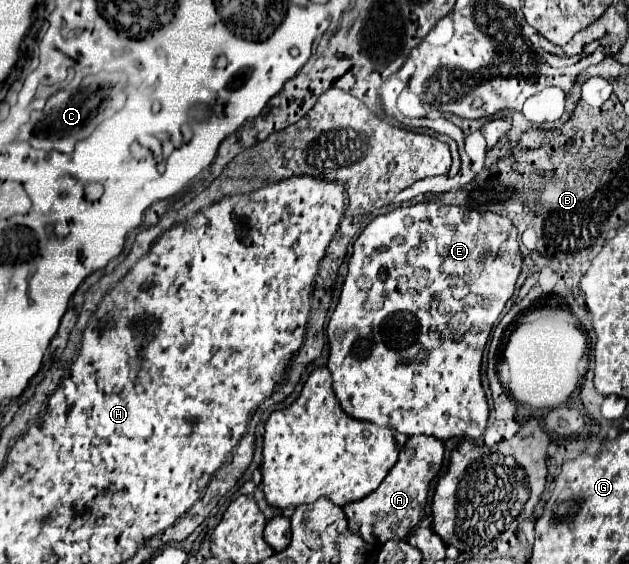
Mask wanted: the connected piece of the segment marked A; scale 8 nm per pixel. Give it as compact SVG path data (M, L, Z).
M430 436L408 438L406 446L400 450L398 462L390 474L382 480L382 486L358 502L344 506L350 530L354 530L364 542L372 546L382 546L388 540L406 540L414 526L424 518L424 508L428 502L430 482L438 476L444 462L444 442Z

